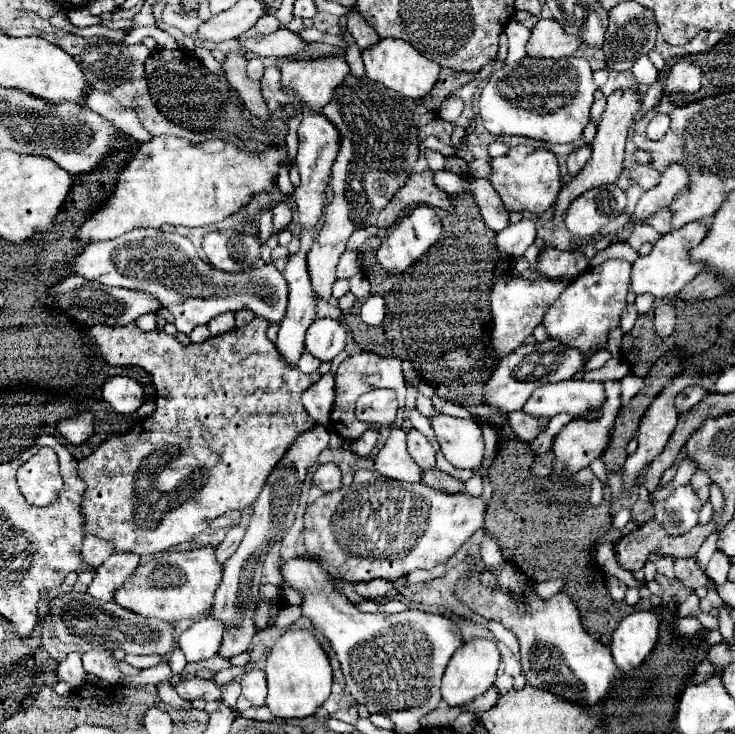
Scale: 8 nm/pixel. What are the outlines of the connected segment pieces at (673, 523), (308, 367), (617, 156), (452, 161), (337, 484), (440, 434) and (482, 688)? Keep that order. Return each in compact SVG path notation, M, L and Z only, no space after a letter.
M689 484L677 486L665 500L663 526L667 534L679 536L689 532L699 520L699 510L701 510L701 500L695 494L695 490Z
M303 350L301 360L299 360L299 364L297 364L297 366L299 366L299 370L301 370L301 372L307 372L307 374L309 374L309 372L315 372L315 370L319 368L319 364L321 364L321 362L319 362L315 356L309 356L309 352L305 352L305 350Z
M617 90L615 94L611 94L607 98L607 108L599 120L599 130L597 130L597 136L591 144L591 158L589 158L589 164L585 164L585 168L569 182L565 184L565 188L561 190L561 194L557 196L557 202L555 202L555 222L563 222L563 216L569 208L569 204L581 196L585 190L593 188L593 186L599 186L599 184L611 184L619 178L621 174L621 164L623 164L623 154L625 154L625 140L627 140L627 130L629 130L629 124L633 122L635 114L639 112L639 98L637 98L637 92L635 90Z
M457 156L446 157L445 169L457 175L465 175L468 173L468 164Z
M321 464L313 474L315 486L319 486L323 492L331 492L341 488L341 470L337 464Z
M449 414L431 416L431 428L441 446L443 456L455 468L477 470L483 462L485 444L481 428L475 420L463 420Z
M473 638L469 642L463 642L463 648L457 648L457 652L451 656L451 660L445 668L443 682L441 682L443 700L449 706L463 706L463 704L471 702L475 696L487 692L493 686L497 666L499 666L499 648L493 640Z

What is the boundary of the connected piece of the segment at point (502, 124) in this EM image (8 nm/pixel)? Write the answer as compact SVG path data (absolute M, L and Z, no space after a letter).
M527 56L517 64L505 64L503 60L495 60L489 82L485 84L479 98L479 114L483 126L495 136L527 136L551 144L567 144L581 138L583 128L589 122L589 110L595 90L597 86L593 82L593 70L585 58L569 56L565 60L553 60Z

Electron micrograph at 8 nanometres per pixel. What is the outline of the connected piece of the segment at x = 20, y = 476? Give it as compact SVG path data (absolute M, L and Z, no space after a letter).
M39 448L37 454L17 470L17 482L29 504L47 506L53 502L63 486L55 452L51 448Z

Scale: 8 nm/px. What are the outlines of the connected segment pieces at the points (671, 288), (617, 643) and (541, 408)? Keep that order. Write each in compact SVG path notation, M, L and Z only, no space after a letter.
M703 220L697 222L689 222L679 230L673 230L669 234L663 234L655 244L649 256L639 256L637 262L633 264L631 270L631 288L635 294L653 294L657 300L665 300L665 298L673 298L677 296L705 266L703 264L695 264L693 260L689 260L689 250L693 246L697 246L705 236L707 236L707 224Z
M633 612L613 632L611 654L615 664L629 672L637 668L653 650L659 636L659 620L655 612Z
M565 380L555 384L539 386L529 402L525 404L525 412L531 416L555 416L561 412L583 416L595 412L605 402L605 388L601 382L587 382L587 380Z

